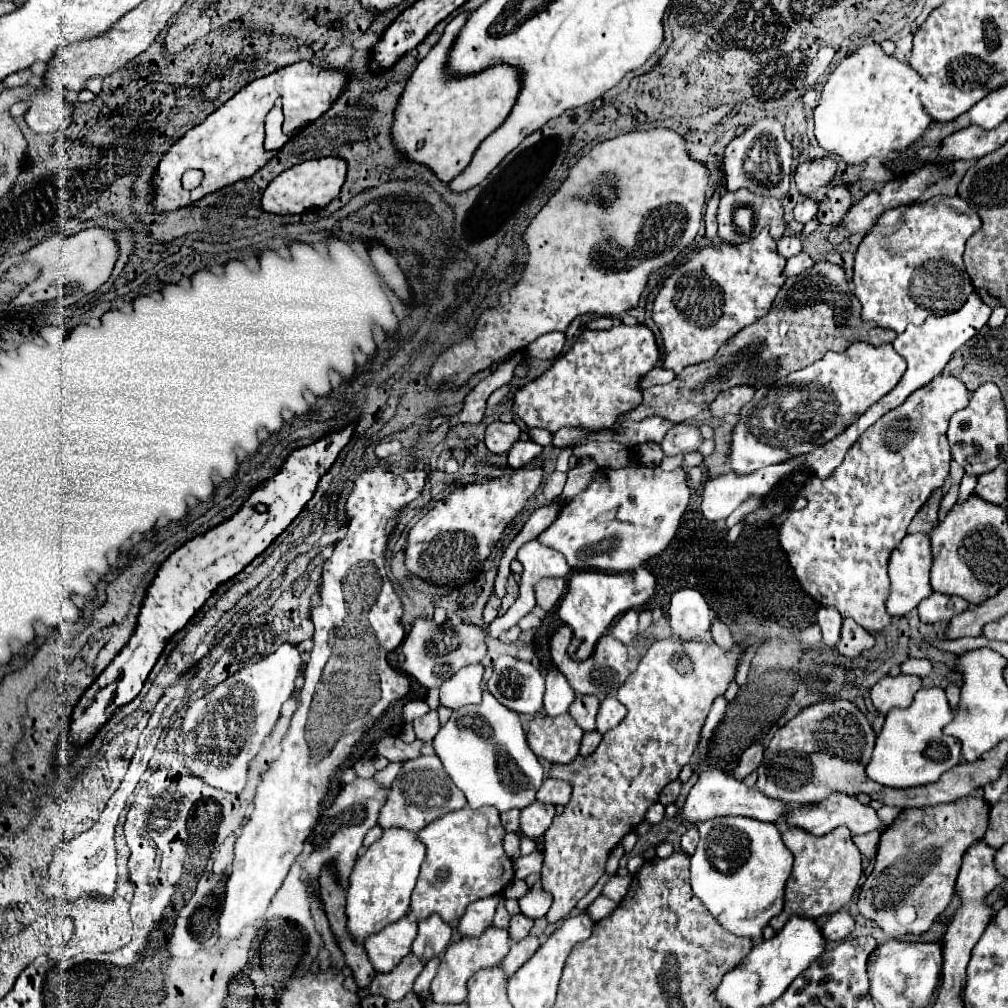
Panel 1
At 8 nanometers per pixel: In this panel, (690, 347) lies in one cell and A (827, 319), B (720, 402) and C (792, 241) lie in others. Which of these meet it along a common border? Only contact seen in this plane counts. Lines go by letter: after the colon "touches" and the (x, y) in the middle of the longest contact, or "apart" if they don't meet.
A: touches (736, 333)
B: apart
C: touches (778, 251)

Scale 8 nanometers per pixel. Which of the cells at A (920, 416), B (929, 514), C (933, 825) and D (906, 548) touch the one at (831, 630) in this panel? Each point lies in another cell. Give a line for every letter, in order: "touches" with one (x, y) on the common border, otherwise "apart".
A: touches (835, 608)
B: apart
C: apart
D: apart

